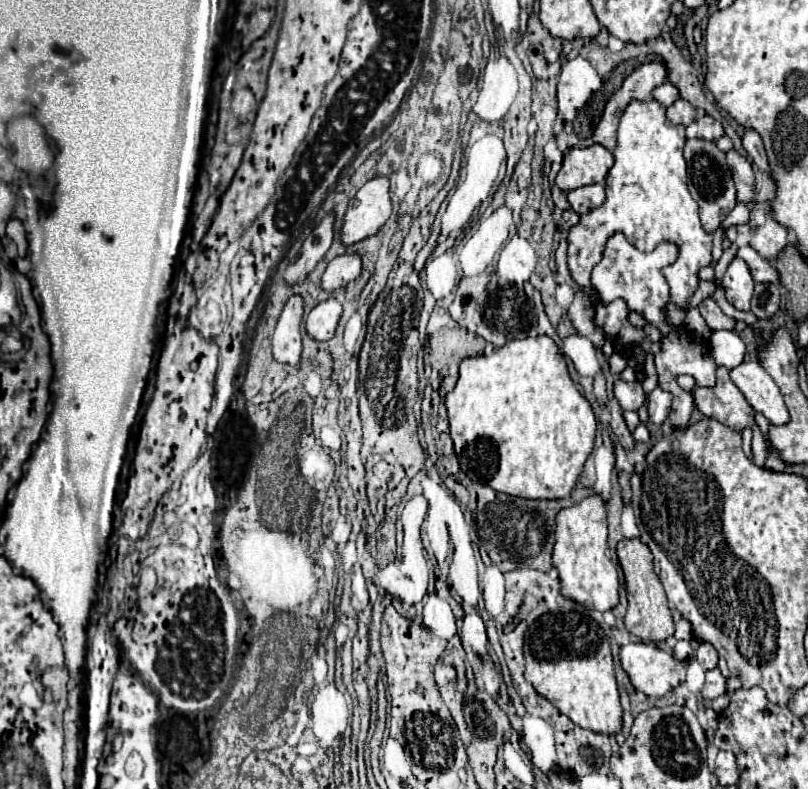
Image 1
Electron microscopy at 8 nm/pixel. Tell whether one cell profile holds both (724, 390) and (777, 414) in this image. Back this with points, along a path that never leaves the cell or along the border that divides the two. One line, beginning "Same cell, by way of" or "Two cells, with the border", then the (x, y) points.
Two cells, with the border (729, 371), (730, 380), (742, 391), (750, 406), (757, 412)

